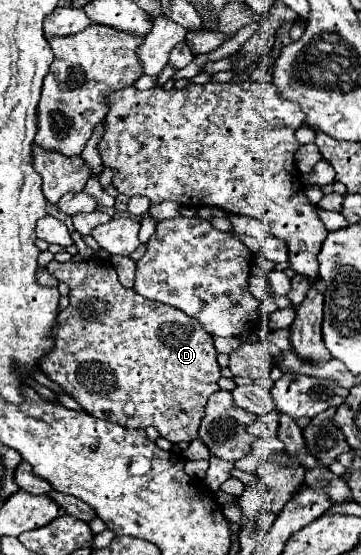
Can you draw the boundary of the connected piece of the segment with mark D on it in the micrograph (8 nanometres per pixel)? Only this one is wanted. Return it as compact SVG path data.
M93 258L93 260L89 260L89 264L87 264L87 262L73 262L73 260L71 260L71 262L65 262L65 264L59 264L59 262L53 260L53 262L47 264L47 270L49 270L49 274L55 276L59 282L65 282L65 284L69 286L69 290L71 290L71 292L69 292L71 304L69 304L63 312L59 312L59 316L57 316L57 320L55 320L55 326L51 328L53 348L39 360L41 372L43 372L47 378L51 378L55 384L59 384L85 412L89 412L89 414L93 414L93 416L97 416L97 418L107 418L109 422L121 424L121 426L125 426L125 428L141 428L141 430L145 430L145 428L153 426L153 428L157 428L157 432L159 432L163 438L167 438L167 440L173 442L173 444L183 442L183 440L185 440L185 442L195 440L195 438L197 438L199 420L203 418L205 404L207 404L209 396L219 390L217 380L221 378L221 366L217 364L217 350L215 350L215 346L213 346L213 338L205 332L205 328L203 328L199 322L195 322L193 318L189 318L187 314L183 314L181 310L173 308L173 306L165 306L165 304L161 304L161 302L147 300L147 298L143 298L141 294L137 294L133 288L123 288L121 282L117 280L115 268L113 268L109 262L105 262L105 260Z

